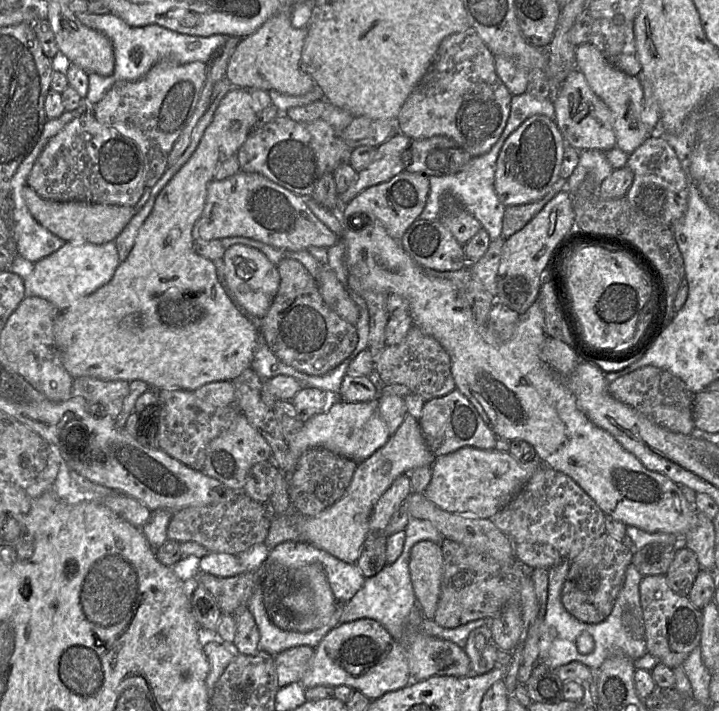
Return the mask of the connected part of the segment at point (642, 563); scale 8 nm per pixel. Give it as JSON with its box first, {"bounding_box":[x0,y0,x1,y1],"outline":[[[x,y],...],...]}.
{"bounding_box":[632,543,679,575],"outline":[[[652,543],[633,551],[632,564],[642,574],[665,575],[679,545]]]}

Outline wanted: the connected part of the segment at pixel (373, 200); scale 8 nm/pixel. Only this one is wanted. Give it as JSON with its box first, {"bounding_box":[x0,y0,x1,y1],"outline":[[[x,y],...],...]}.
{"bounding_box":[342,171,429,241],"outline":[[[403,171],[387,182],[371,186],[343,207],[342,219],[348,220],[359,218],[355,229],[362,228],[360,223],[376,220],[382,224],[390,237],[399,241],[406,230],[415,222],[422,213],[429,193],[428,177],[418,173]]]}

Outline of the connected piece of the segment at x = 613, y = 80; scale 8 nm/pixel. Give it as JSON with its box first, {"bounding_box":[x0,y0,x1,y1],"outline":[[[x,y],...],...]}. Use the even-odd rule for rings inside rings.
{"bounding_box":[576,44,650,155],"outline":[[[592,44],[576,47],[576,69],[582,72],[592,91],[609,107],[616,137],[616,147],[630,155],[650,135],[642,121],[643,89],[636,76],[630,76],[614,67]]]}

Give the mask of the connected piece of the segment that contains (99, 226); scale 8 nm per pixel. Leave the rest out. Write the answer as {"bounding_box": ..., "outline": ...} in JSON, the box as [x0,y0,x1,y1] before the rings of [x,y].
{"bounding_box":[23,185,137,245],"outline":[[[28,185],[23,189],[23,197],[29,212],[35,220],[52,234],[69,243],[101,245],[114,241],[137,212],[135,207],[130,206],[47,200],[41,198]]]}

